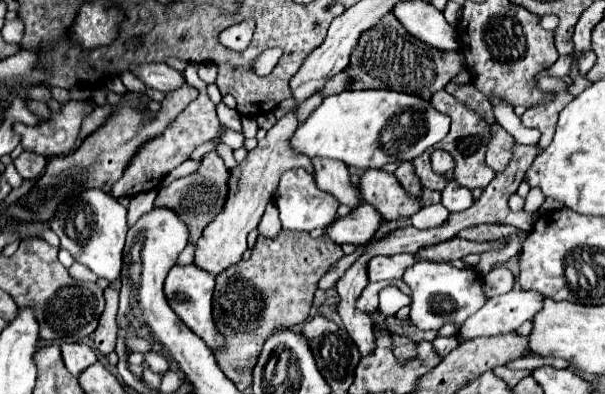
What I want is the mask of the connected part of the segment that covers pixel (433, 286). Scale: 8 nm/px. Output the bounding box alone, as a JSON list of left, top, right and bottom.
[403,261,487,331]

